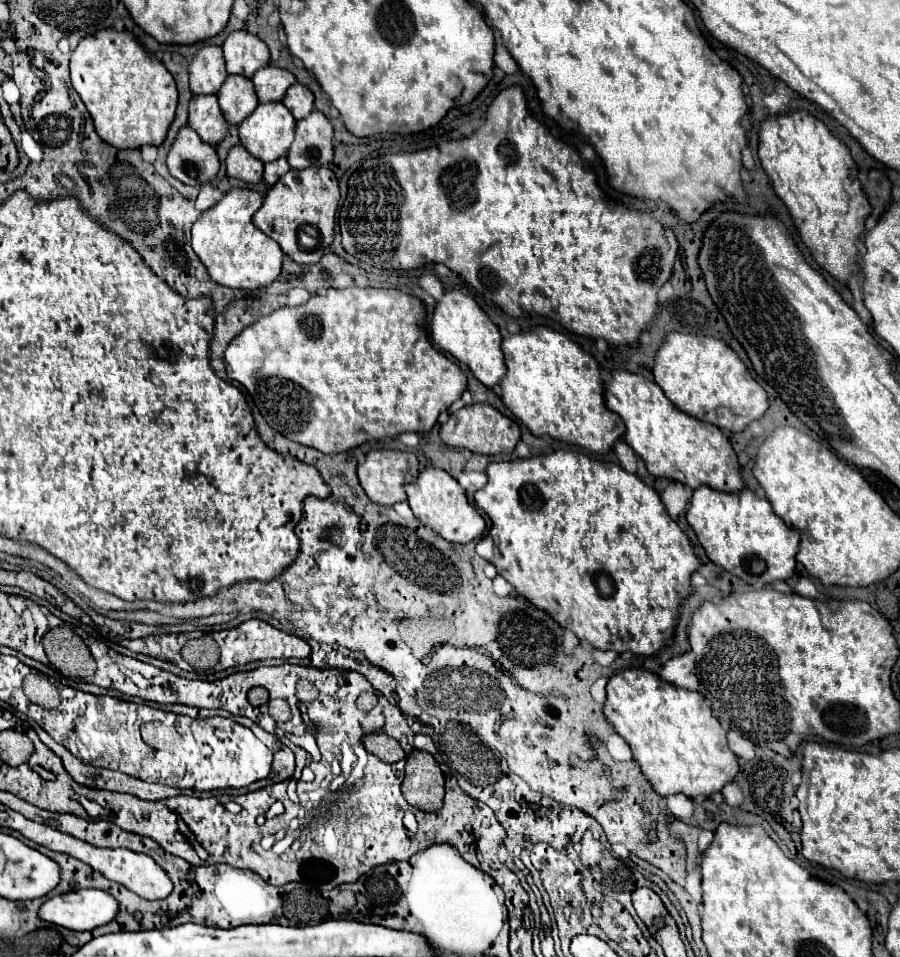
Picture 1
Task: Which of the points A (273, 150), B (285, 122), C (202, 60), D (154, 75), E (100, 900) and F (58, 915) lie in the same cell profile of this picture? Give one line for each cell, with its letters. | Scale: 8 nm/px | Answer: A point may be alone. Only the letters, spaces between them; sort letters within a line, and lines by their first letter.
A B
C
D
E F

